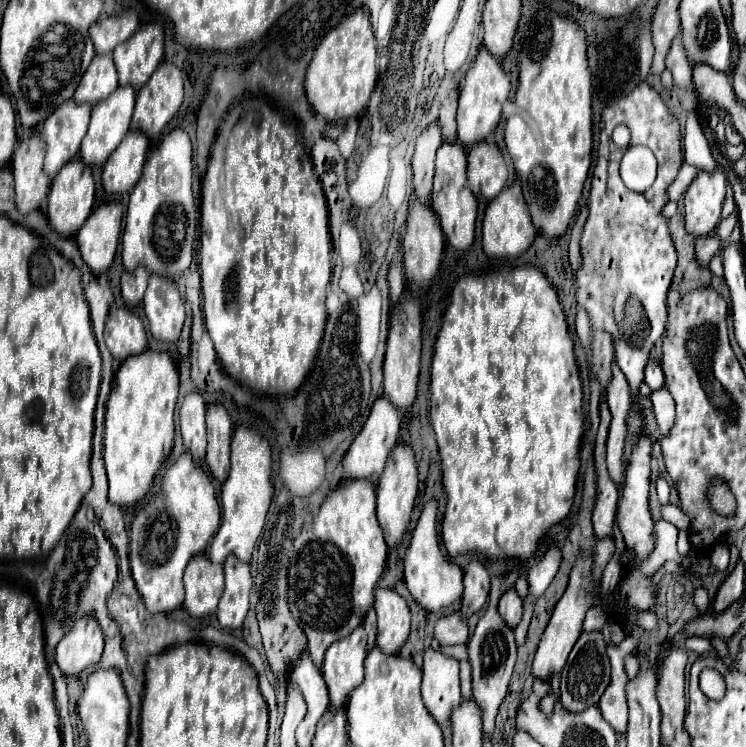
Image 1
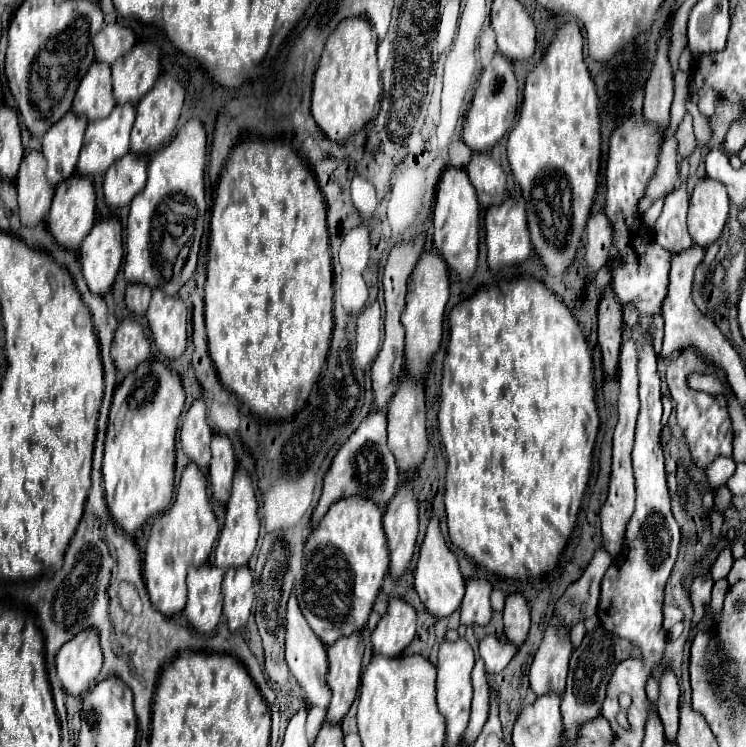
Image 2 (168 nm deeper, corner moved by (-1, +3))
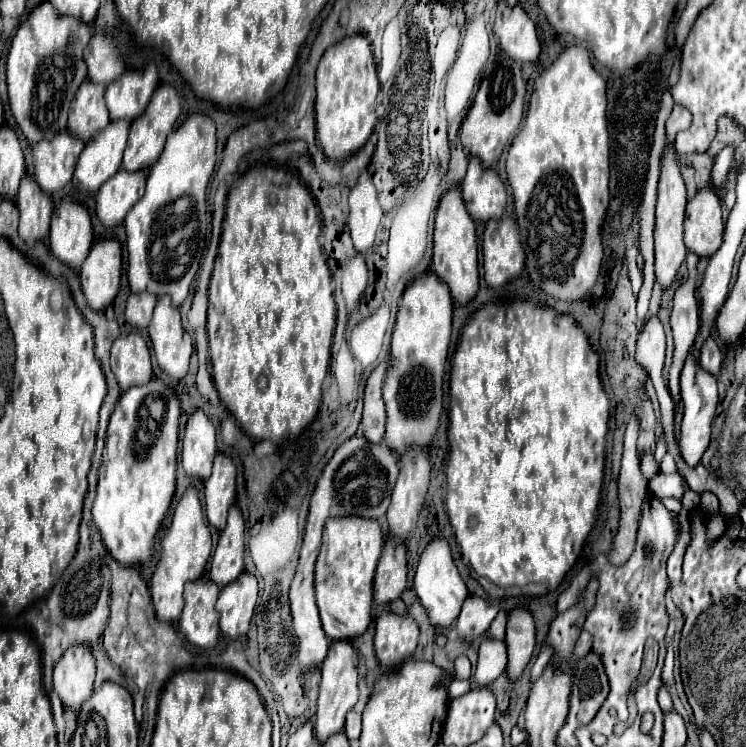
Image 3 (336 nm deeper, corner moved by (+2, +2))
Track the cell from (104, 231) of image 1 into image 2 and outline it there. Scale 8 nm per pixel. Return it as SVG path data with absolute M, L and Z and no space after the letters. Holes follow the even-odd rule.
M117 219L95 223L79 249L79 259L89 291L93 295L111 291L123 261L121 223Z

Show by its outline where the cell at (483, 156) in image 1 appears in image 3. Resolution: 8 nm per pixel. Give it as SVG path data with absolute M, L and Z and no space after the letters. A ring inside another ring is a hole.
M470 158L468 172L460 184L462 198L474 220L498 220L506 206L506 188L494 168L484 168L480 158Z

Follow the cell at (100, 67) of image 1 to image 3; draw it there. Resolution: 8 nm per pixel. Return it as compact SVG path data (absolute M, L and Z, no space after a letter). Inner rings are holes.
M86 78L86 82L82 82L82 86L78 88L78 94L74 96L68 130L84 142L88 142L96 132L104 130L110 124L104 94L106 86L98 86L96 82L88 82Z

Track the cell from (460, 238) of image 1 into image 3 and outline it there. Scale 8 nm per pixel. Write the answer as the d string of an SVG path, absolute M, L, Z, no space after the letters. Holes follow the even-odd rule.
M450 188L436 212L434 224L434 252L432 252L432 272L442 278L458 304L466 304L478 292L478 242L476 242L476 224L466 214L466 206L462 206L462 192L458 188Z

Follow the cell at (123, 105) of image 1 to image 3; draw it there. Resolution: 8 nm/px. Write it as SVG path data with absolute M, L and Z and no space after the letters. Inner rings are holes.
M110 122L102 134L86 142L74 172L74 186L84 192L96 192L110 176L120 170L130 122Z

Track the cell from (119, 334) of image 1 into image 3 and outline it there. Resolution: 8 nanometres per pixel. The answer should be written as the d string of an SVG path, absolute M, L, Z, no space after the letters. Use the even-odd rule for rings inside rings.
M124 334L114 340L110 366L122 390L148 382L152 378L150 350L140 334Z

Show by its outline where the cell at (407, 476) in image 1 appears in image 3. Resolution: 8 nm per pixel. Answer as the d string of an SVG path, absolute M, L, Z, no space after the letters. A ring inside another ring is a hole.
M388 538L376 570L374 602L378 606L384 606L400 598L402 590L406 588L406 574L406 546L398 546L398 542L390 542Z

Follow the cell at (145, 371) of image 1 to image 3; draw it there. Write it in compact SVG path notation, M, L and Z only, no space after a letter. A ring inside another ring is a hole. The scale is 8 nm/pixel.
M160 378L122 392L106 432L92 516L108 552L122 566L146 562L154 536L174 498L180 402Z

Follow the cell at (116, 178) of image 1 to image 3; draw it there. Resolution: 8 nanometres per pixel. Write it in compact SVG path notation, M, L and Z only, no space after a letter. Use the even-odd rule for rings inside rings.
M118 170L102 190L96 194L96 214L104 226L116 226L124 220L126 212L142 198L146 188L146 172L130 174L128 170Z

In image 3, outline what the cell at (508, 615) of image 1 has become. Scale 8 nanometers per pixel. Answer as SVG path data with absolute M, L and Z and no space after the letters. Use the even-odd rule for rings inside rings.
M514 608L508 614L508 626L506 626L506 646L508 646L508 676L514 680L522 674L524 666L528 664L534 646L536 646L536 634L534 634L534 620L528 610Z

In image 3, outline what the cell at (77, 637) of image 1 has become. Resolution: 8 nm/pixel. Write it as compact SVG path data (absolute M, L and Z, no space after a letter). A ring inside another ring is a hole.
M70 646L54 666L54 690L60 700L78 710L92 696L96 660L88 646Z

